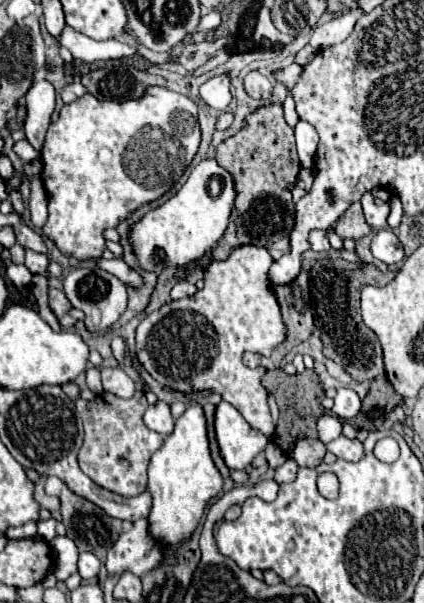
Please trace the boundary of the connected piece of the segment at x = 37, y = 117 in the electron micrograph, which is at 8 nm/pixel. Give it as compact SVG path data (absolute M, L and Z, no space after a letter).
M47 80L35 82L27 92L27 118L25 118L25 134L35 150L41 150L43 146L53 110L55 110L55 90L51 82Z

